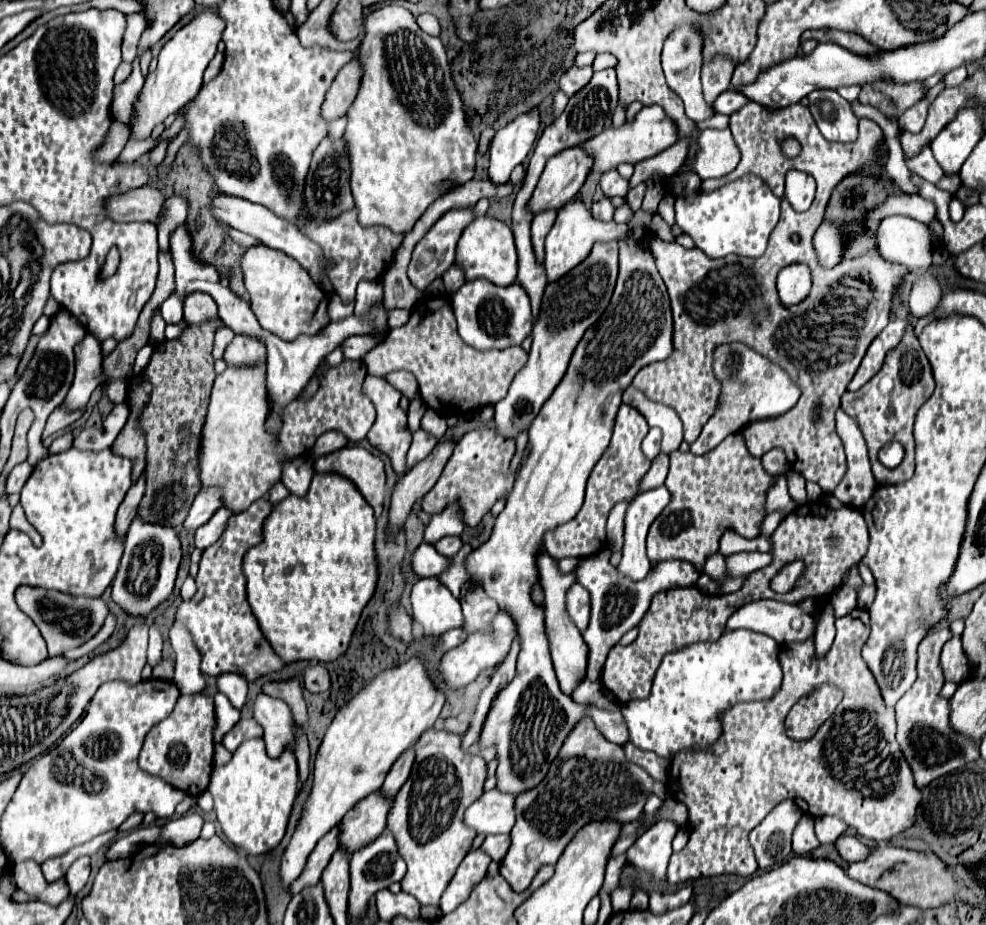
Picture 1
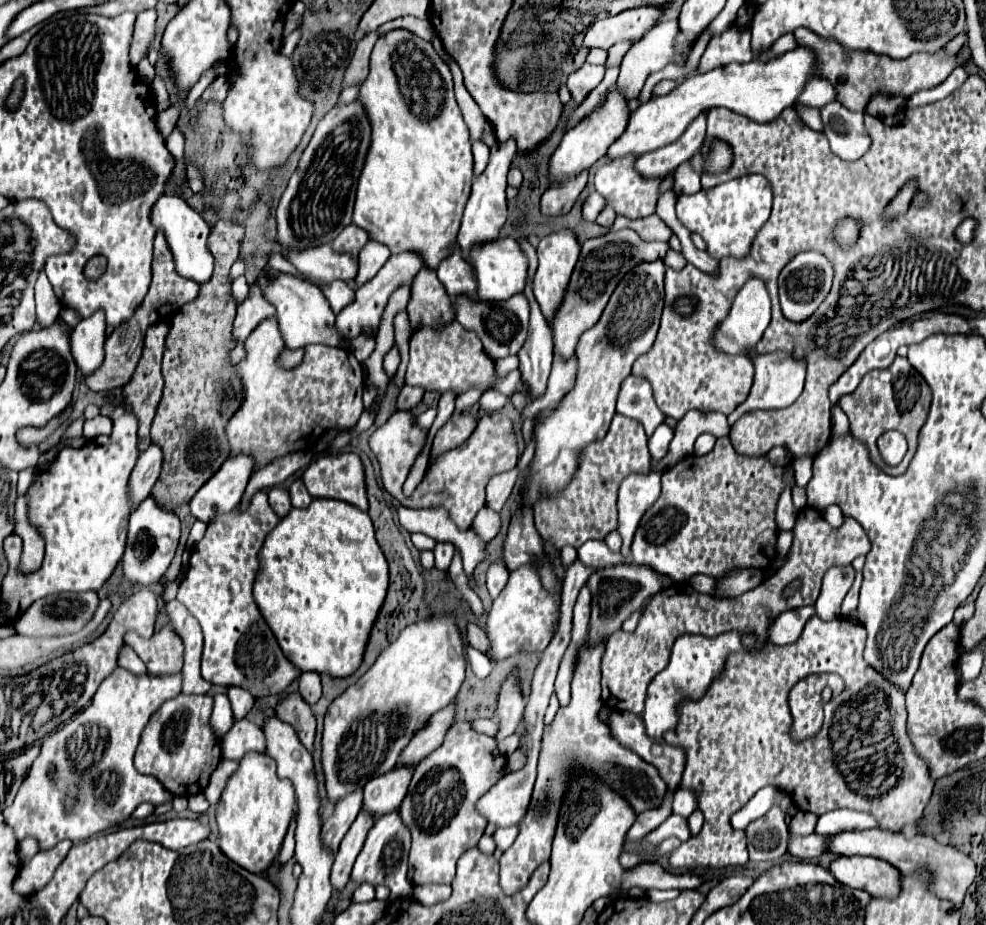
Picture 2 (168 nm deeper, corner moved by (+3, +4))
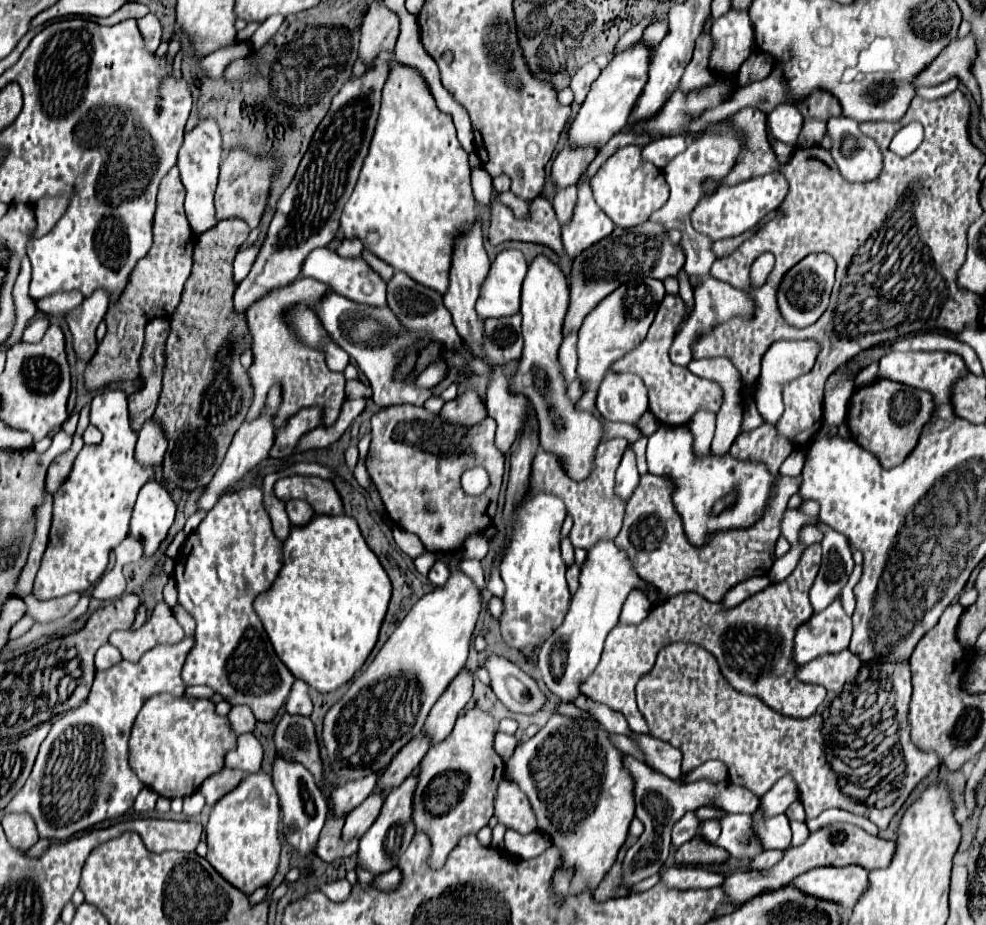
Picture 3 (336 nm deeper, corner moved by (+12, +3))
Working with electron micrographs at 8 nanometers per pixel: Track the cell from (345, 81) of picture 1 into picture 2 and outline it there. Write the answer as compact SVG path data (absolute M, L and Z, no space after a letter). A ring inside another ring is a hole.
M371 31L367 33L359 43L357 43L357 49L355 49L355 55L345 71L345 79L343 79L343 87L347 85L355 85L355 83L361 83L367 79L367 73L369 73L369 55L373 51L373 45L375 41L379 41L379 37L383 37L383 33L379 31Z

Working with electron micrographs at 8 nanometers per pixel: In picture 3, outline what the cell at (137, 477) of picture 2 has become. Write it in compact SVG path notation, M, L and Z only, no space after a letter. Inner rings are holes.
M150 420L150 422L146 422L146 426L138 434L136 462L140 466L158 468L162 464L166 448L168 448L168 442L166 442L160 426L154 420Z

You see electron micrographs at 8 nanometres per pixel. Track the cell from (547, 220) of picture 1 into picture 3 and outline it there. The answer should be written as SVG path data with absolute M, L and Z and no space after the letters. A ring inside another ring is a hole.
M564 148L554 164L552 164L552 182L558 188L566 188L566 186L574 186L578 182L578 178L586 172L588 164L594 160L596 150L594 148Z

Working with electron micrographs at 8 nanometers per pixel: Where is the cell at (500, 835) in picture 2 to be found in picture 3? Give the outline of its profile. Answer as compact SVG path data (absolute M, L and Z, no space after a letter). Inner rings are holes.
M506 830L506 840L504 840L506 850L524 858L524 860L542 854L550 844L552 842L550 842L548 834L542 834L542 830L534 830L524 836L518 834L516 830Z

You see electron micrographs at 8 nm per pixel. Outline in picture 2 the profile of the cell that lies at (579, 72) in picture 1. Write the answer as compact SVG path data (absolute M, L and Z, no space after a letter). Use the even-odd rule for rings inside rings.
M585 63L579 71L571 73L567 79L567 87L573 99L577 103L583 101L583 97L587 97L587 93L591 93L591 89L595 89L599 81L603 81L603 73L605 73L603 65L591 65L591 63Z

